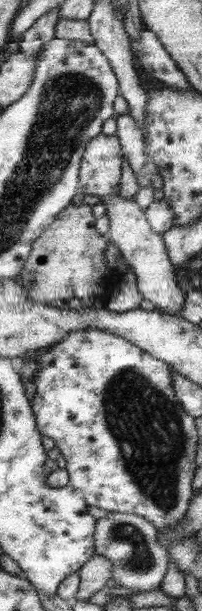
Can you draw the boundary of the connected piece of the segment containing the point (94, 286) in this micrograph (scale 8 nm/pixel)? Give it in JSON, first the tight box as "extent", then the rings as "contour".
{"extent":[18,203,113,310],"contour":[[[70,203],[56,221],[44,231],[42,237],[36,239],[32,254],[29,255],[28,262],[18,277],[31,300],[49,303],[49,307],[71,307],[71,309],[80,310],[95,303],[101,297],[107,297],[103,295],[105,285],[109,287],[113,283],[107,279],[110,269],[105,267],[105,261],[103,261],[103,249],[107,245],[107,238],[103,237],[99,231],[95,231],[95,226],[96,221],[91,213],[91,205]]]}

